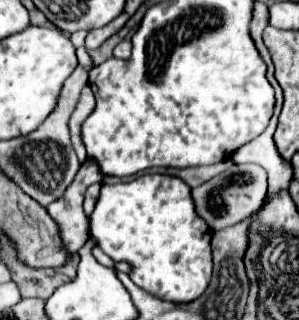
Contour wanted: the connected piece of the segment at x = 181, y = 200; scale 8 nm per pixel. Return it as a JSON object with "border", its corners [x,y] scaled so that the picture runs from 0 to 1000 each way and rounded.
{"border":[[[478,544],[418,575],[344,575],[324,650],[298,675],[298,738],[324,750],[338,781],[385,819],[425,819],[438,831],[431,869],[485,913],[585,950],[645,944],[692,906],[712,856],[706,731],[706,713],[652,656],[639,588],[605,556],[545,544]]]}

